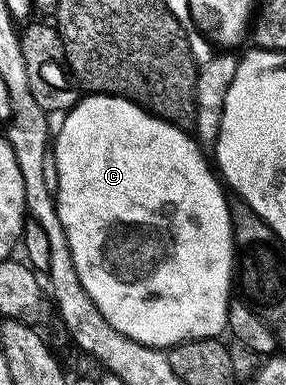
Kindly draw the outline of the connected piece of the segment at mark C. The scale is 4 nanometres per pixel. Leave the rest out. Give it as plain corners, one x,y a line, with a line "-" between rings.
95,95
90,100
87,109
92,117
91,130
75,129
71,133
71,138
56,136
53,141
57,175
60,176
57,200
61,227
65,227
65,235
69,239
69,251
73,255
77,275
81,275
81,283
85,291
89,291
89,299
93,299
93,303
101,307
101,315
105,315
105,319
109,319
109,323
113,323
113,327
117,327
121,335
129,335
129,339
145,347
170,351
175,348
176,339
210,341
223,335
219,333
226,334
229,326
225,307
232,304
231,285
233,289
233,278
237,273
235,228
231,222
233,205
232,202
227,202
228,190
221,184
208,154
200,148
199,142
190,132
178,129
176,125
170,125
167,121
162,121
160,117
148,113
146,109
134,105
133,102
123,97

